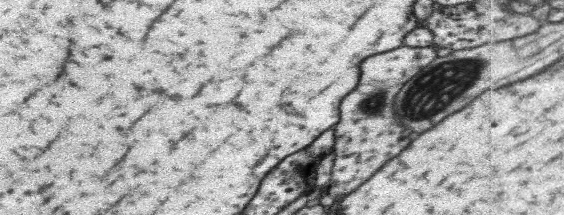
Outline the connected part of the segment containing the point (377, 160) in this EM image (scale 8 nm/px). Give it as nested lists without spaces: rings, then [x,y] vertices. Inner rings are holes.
[[[398,46],[396,50],[374,54],[360,62],[360,80],[356,88],[340,102],[340,122],[334,126],[333,165],[324,192],[344,196],[366,182],[386,160],[394,158],[402,146],[408,146],[410,132],[394,118],[392,100],[410,76],[436,58],[436,48]]]

